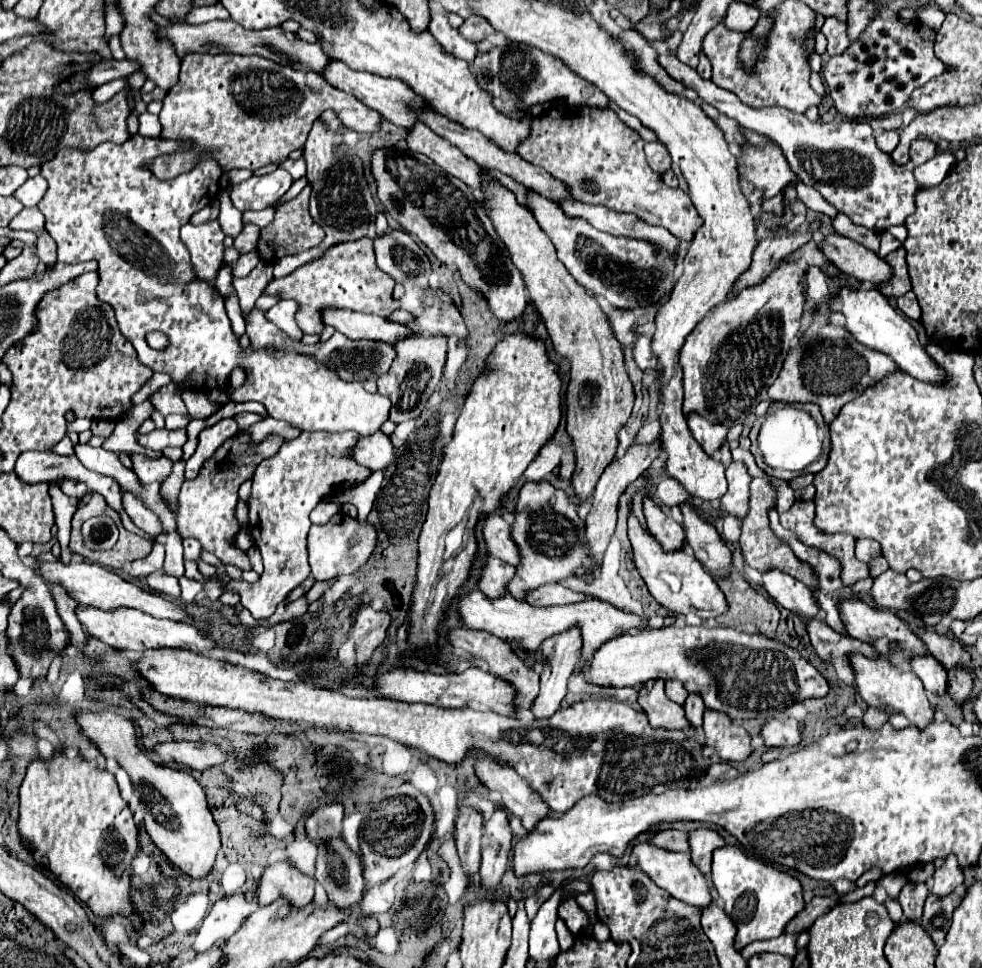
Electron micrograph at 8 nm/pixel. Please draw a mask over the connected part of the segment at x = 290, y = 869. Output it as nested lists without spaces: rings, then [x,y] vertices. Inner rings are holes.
[[[289,861],[269,865],[259,879],[257,905],[271,905],[275,899],[285,897],[291,907],[305,907],[313,899],[315,879],[301,873]]]

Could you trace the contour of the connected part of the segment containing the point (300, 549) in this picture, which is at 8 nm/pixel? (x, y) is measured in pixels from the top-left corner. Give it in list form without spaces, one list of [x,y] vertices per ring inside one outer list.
[[[303,431],[297,439],[285,441],[273,457],[267,457],[257,465],[247,505],[249,511],[257,511],[259,517],[259,523],[255,525],[255,545],[263,555],[265,571],[257,583],[233,581],[233,589],[227,589],[239,591],[241,605],[247,607],[255,619],[271,617],[277,605],[311,575],[307,563],[307,531],[311,527],[309,513],[321,497],[335,495],[337,489],[341,493],[363,483],[371,475],[371,469],[359,465],[349,455],[357,439],[357,433]]]

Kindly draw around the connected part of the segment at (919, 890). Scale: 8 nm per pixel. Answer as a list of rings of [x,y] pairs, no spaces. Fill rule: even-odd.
[[[907,883],[901,889],[899,903],[903,907],[903,919],[905,921],[911,921],[911,923],[919,923],[921,921],[921,917],[923,917],[923,903],[925,903],[927,895],[929,895],[929,891],[927,891],[925,883],[917,883],[917,885]]]

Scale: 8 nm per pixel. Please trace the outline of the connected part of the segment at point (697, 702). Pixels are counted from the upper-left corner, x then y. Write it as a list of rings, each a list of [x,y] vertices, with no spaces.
[[[689,693],[689,695],[687,695],[687,701],[683,703],[683,709],[685,709],[685,715],[687,715],[689,723],[691,723],[695,729],[699,729],[701,723],[703,723],[703,709],[705,709],[703,699],[699,697],[699,693]]]

